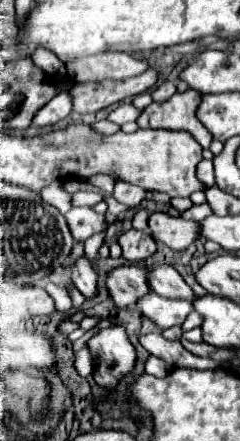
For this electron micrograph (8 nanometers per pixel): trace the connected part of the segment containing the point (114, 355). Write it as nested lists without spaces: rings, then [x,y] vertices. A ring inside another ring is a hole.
[[[109,326],[105,330],[99,330],[87,342],[87,346],[95,362],[93,380],[99,386],[117,386],[117,382],[127,372],[131,372],[135,364],[135,348],[131,346],[127,332],[121,326]]]

